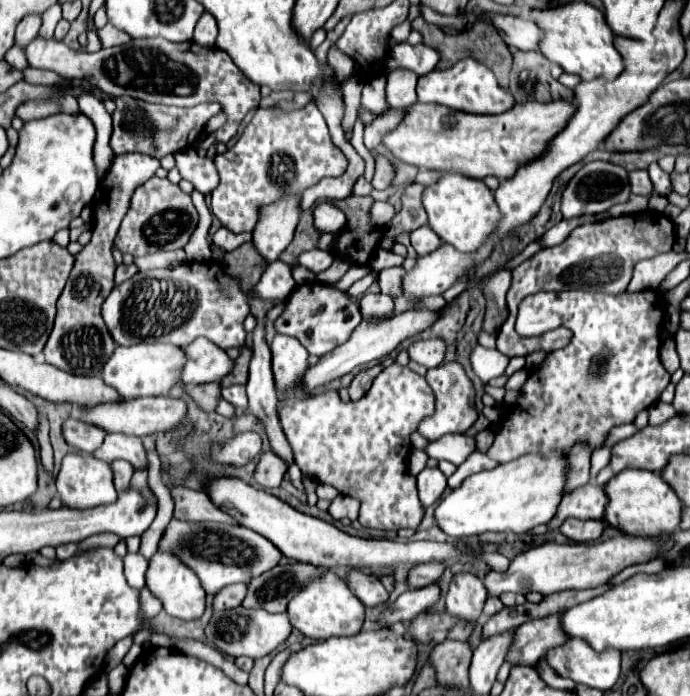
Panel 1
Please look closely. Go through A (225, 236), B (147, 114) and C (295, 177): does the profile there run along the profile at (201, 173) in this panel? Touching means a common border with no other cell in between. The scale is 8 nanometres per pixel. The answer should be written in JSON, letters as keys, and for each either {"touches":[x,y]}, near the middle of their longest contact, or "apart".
{"A":"apart","B":{"touches":[185,149]},"C":{"touches":[216,173]}}

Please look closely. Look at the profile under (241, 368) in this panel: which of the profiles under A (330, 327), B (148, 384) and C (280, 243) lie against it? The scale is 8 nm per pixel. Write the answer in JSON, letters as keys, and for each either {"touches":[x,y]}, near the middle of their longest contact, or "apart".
{"A":"apart","B":"apart","C":"apart"}

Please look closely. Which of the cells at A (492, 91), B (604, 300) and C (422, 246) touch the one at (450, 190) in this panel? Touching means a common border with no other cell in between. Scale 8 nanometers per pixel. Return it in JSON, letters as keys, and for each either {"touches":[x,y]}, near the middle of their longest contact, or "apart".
{"A":"apart","B":"apart","C":{"touches":[435,232]}}

